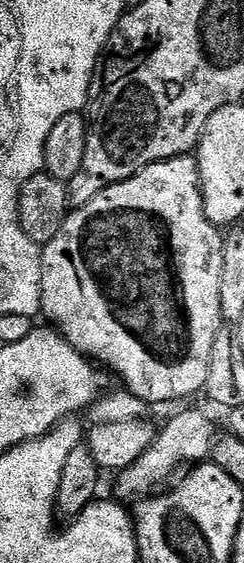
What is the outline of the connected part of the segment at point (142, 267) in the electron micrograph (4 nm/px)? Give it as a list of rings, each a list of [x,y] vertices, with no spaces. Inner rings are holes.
[[[194,155],[184,157],[173,157],[167,161],[157,161],[148,167],[144,167],[144,171],[140,171],[136,175],[132,175],[126,181],[121,181],[115,185],[109,185],[104,191],[100,191],[100,195],[96,195],[96,199],[92,199],[86,205],[77,206],[73,211],[67,213],[64,223],[60,227],[60,231],[56,231],[56,239],[52,239],[47,245],[41,246],[42,251],[42,311],[43,318],[50,317],[49,324],[53,326],[57,332],[61,333],[63,339],[75,349],[80,351],[83,357],[91,362],[97,363],[99,366],[107,365],[120,380],[123,381],[125,388],[140,398],[140,400],[153,403],[153,401],[182,401],[185,397],[190,397],[193,393],[201,394],[206,388],[206,380],[208,379],[208,367],[212,359],[212,343],[216,343],[216,335],[218,330],[223,328],[224,322],[222,312],[220,311],[220,271],[224,271],[224,251],[222,250],[223,234],[220,232],[219,226],[213,225],[207,219],[204,211],[204,199],[202,198],[202,184],[200,183],[200,175],[198,174],[198,158]]]

